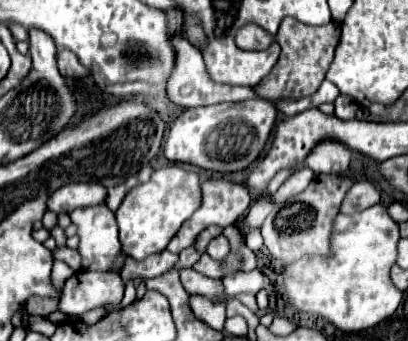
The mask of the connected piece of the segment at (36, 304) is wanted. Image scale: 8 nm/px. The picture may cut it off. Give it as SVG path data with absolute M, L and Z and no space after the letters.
M60 296L57 298L31 297L26 302L26 312L28 314L38 314L38 316L48 316L50 312L56 312L58 310L59 300Z

